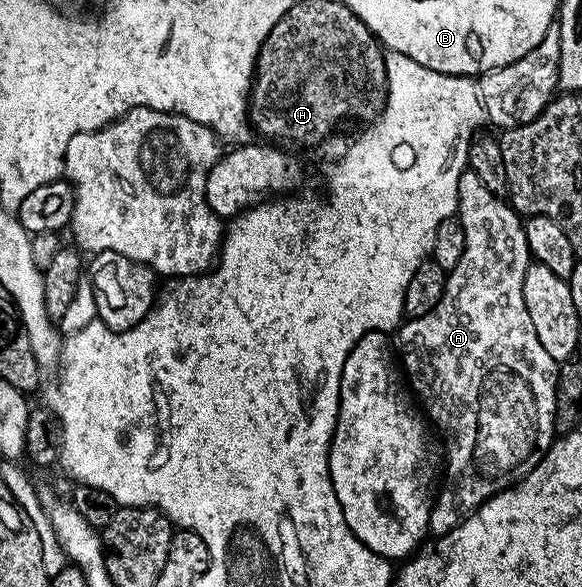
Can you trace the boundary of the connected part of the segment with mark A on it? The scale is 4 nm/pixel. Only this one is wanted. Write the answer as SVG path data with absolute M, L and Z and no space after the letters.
M470 171L462 173L459 179L456 216L460 220L467 239L463 259L459 259L459 263L454 269L448 270L445 278L445 290L436 307L427 315L406 320L396 334L398 337L395 337L396 344L399 346L399 361L403 366L404 376L411 386L416 400L423 406L428 420L432 422L436 432L443 438L443 445L447 450L447 464L443 469L444 481L436 494L431 519L429 520L429 533L433 535L450 533L456 525L461 524L465 518L470 517L474 511L479 509L484 501L491 500L495 494L502 493L504 489L511 489L518 481L522 481L539 464L545 452L549 450L549 446L553 444L555 422L557 420L557 371L559 363L555 359L551 359L551 355L547 355L546 349L543 348L543 343L539 343L539 335L535 335L535 327L531 324L531 315L527 315L527 303L523 299L523 283L531 264L531 254L527 247L522 218L506 198L496 197L483 185L479 176Z

